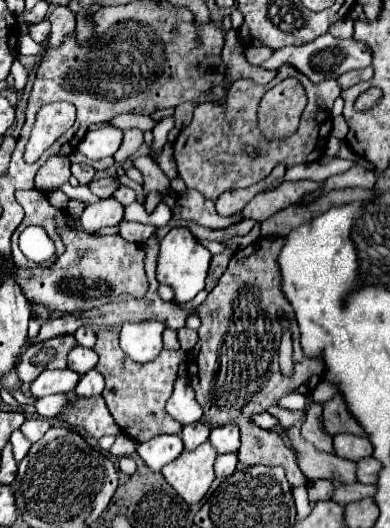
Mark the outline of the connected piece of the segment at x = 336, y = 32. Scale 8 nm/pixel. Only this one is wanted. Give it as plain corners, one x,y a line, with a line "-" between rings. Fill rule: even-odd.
347,16
332,24
329,32
336,38
351,38
354,32
354,20

